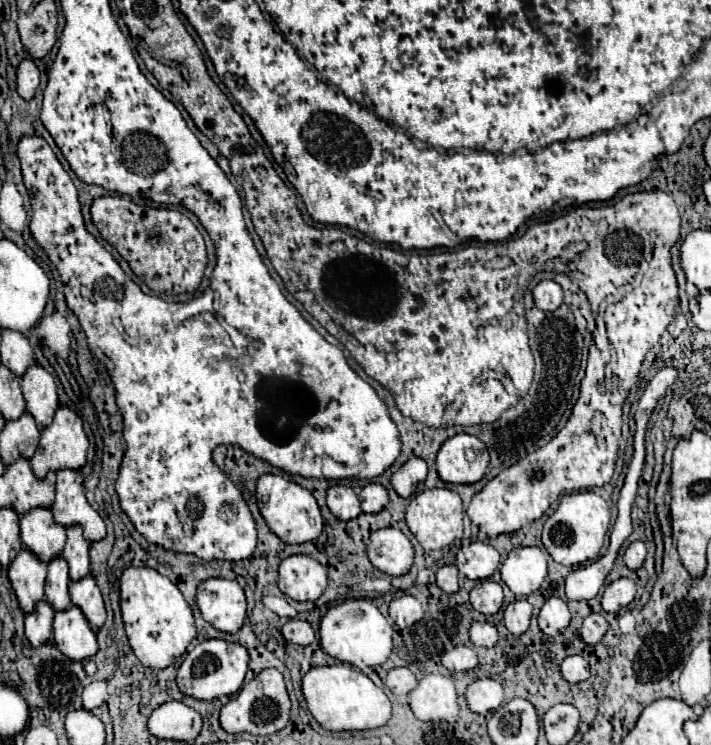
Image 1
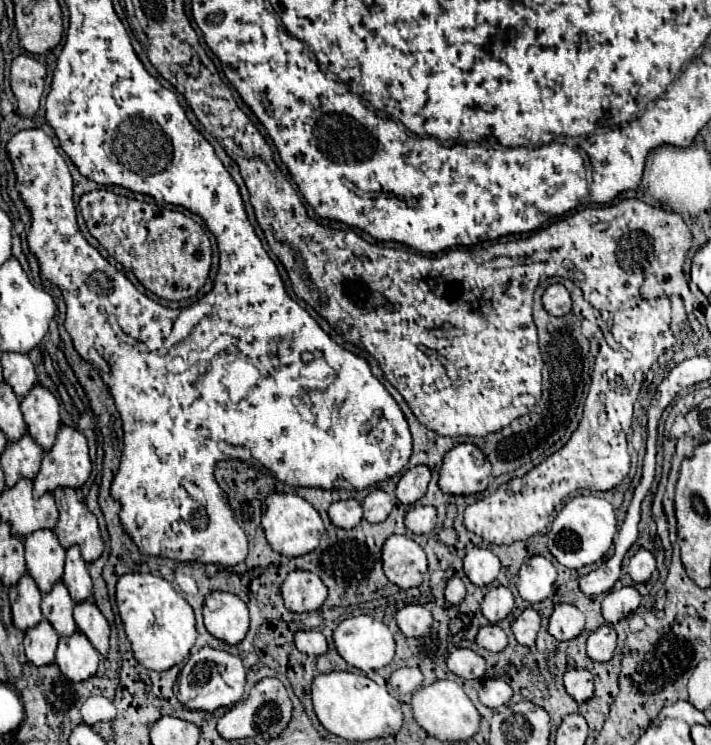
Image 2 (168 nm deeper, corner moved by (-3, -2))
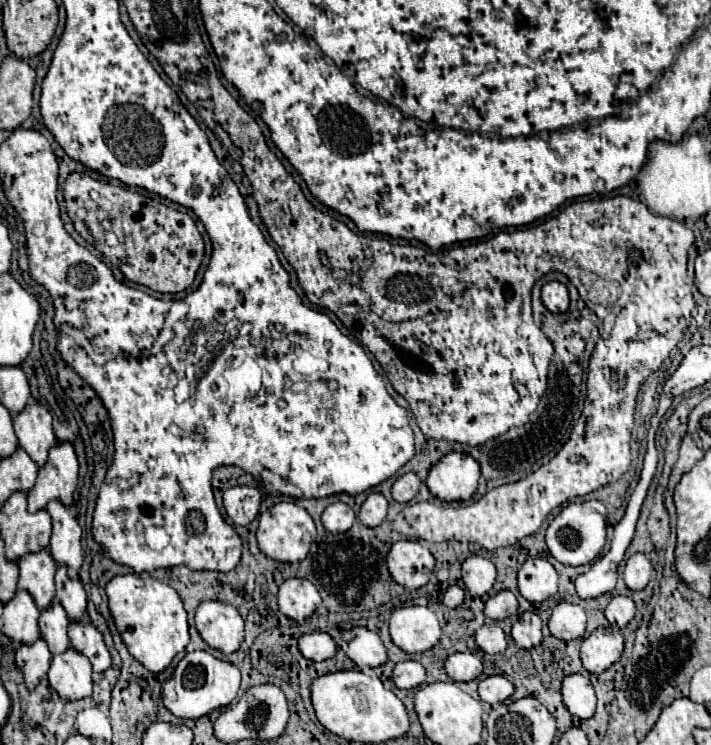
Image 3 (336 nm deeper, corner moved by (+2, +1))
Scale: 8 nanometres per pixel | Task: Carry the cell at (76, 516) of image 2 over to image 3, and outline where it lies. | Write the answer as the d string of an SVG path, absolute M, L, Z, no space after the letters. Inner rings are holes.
M52 499L46 505L46 511L52 515L52 541L50 553L56 563L68 565L68 575L78 579L78 571L84 563L84 547L82 547L82 527L78 519L70 513L60 499Z

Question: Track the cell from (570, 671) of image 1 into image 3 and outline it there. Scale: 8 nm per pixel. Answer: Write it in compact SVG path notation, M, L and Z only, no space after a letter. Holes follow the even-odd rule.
M566 675L562 679L562 697L568 711L580 719L588 719L594 715L596 709L596 695L594 687L584 675Z

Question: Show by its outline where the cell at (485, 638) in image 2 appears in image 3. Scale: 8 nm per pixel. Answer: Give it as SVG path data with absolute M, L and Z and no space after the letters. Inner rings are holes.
M482 625L476 635L476 645L484 651L484 653L502 653L506 649L506 637L504 631L498 625Z

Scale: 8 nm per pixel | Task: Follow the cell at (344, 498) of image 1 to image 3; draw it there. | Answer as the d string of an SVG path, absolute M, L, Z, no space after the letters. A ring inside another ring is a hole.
M342 501L328 505L324 509L324 513L322 513L322 523L332 533L344 533L344 531L348 531L348 527L352 527L354 519L356 519L354 511L346 503L342 503Z

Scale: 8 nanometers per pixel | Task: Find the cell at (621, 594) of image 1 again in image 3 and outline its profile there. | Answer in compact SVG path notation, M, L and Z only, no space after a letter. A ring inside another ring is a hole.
M616 595L612 597L612 601L606 605L604 609L606 619L610 621L610 625L614 627L624 627L628 625L628 621L634 617L634 601L626 595Z

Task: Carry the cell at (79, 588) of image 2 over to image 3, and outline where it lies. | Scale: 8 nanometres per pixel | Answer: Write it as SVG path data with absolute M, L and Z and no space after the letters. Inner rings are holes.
M60 565L56 571L56 599L62 603L68 619L82 619L86 615L84 585L80 579L70 579L64 565Z

